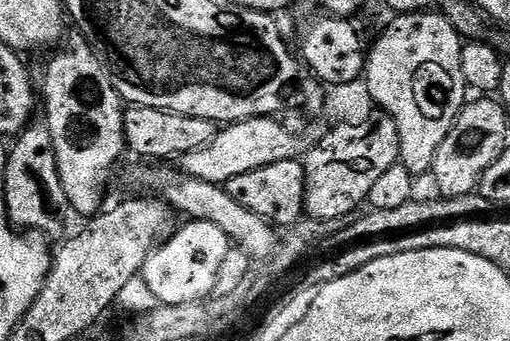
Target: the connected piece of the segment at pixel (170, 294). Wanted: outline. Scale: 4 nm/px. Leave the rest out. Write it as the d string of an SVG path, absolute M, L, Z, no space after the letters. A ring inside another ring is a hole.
M200 219L184 224L184 227L182 224L175 234L148 256L141 272L149 289L153 289L153 297L157 297L160 304L181 306L183 303L197 303L199 300L207 299L217 285L221 261L233 246L226 233L217 229L217 225Z

